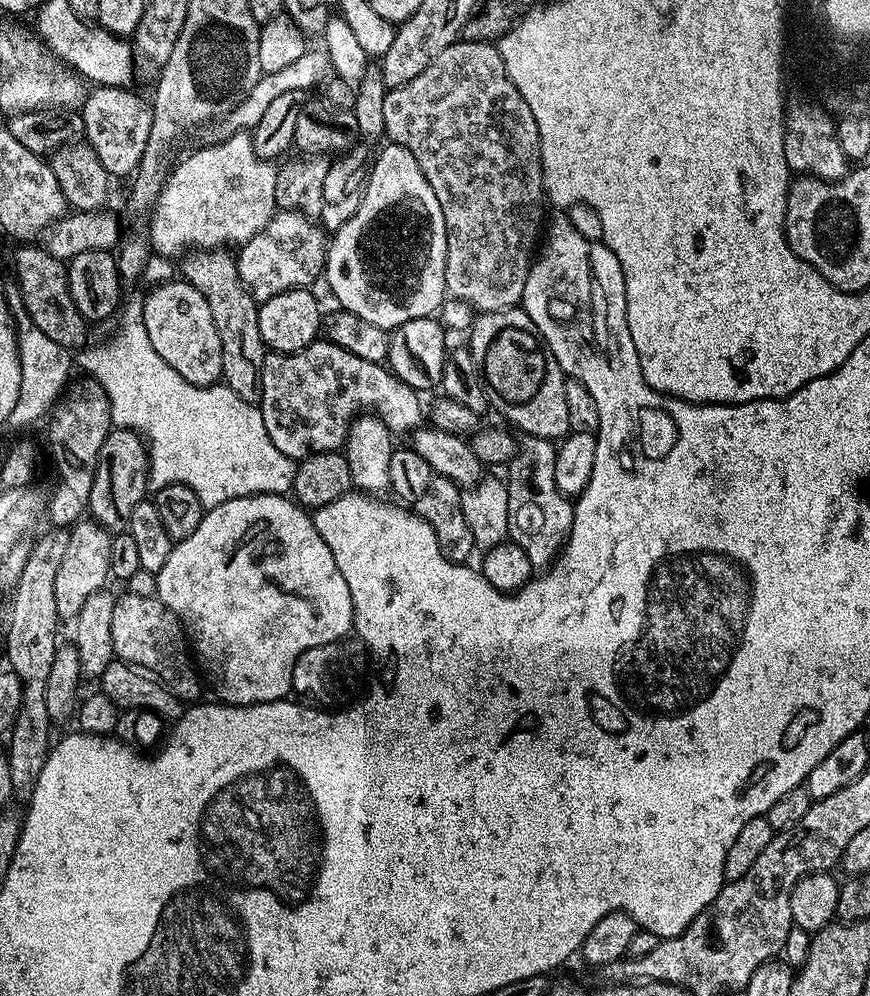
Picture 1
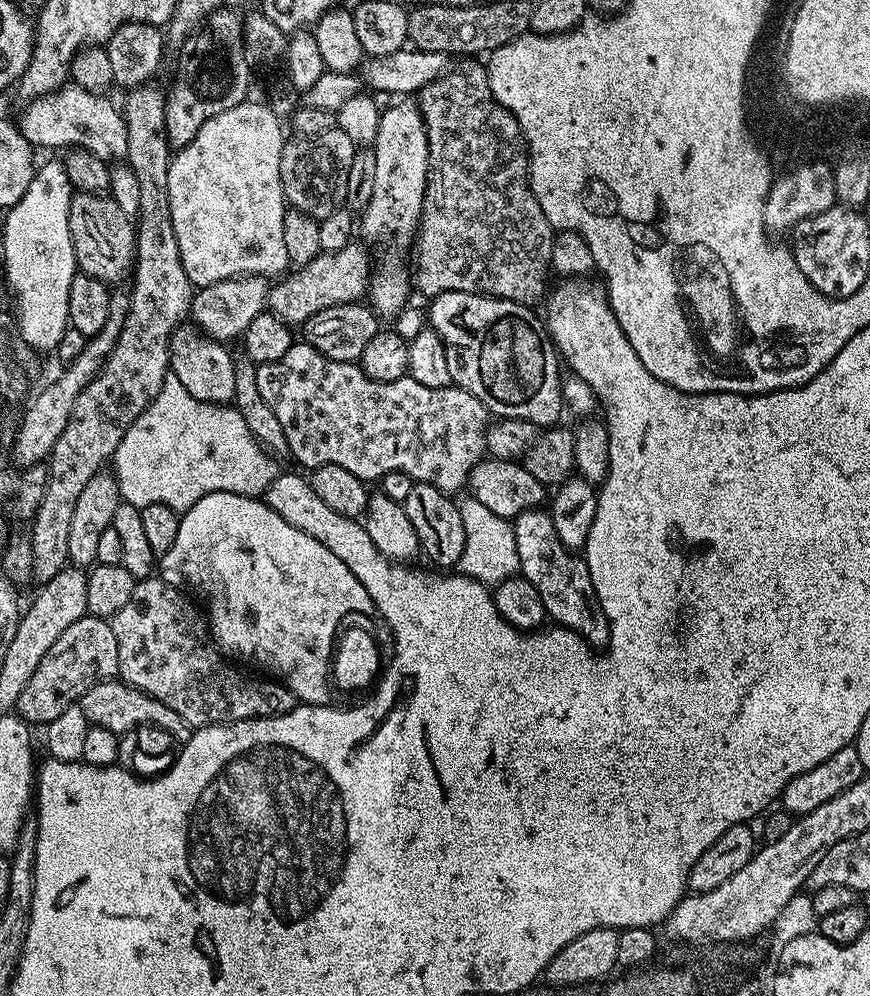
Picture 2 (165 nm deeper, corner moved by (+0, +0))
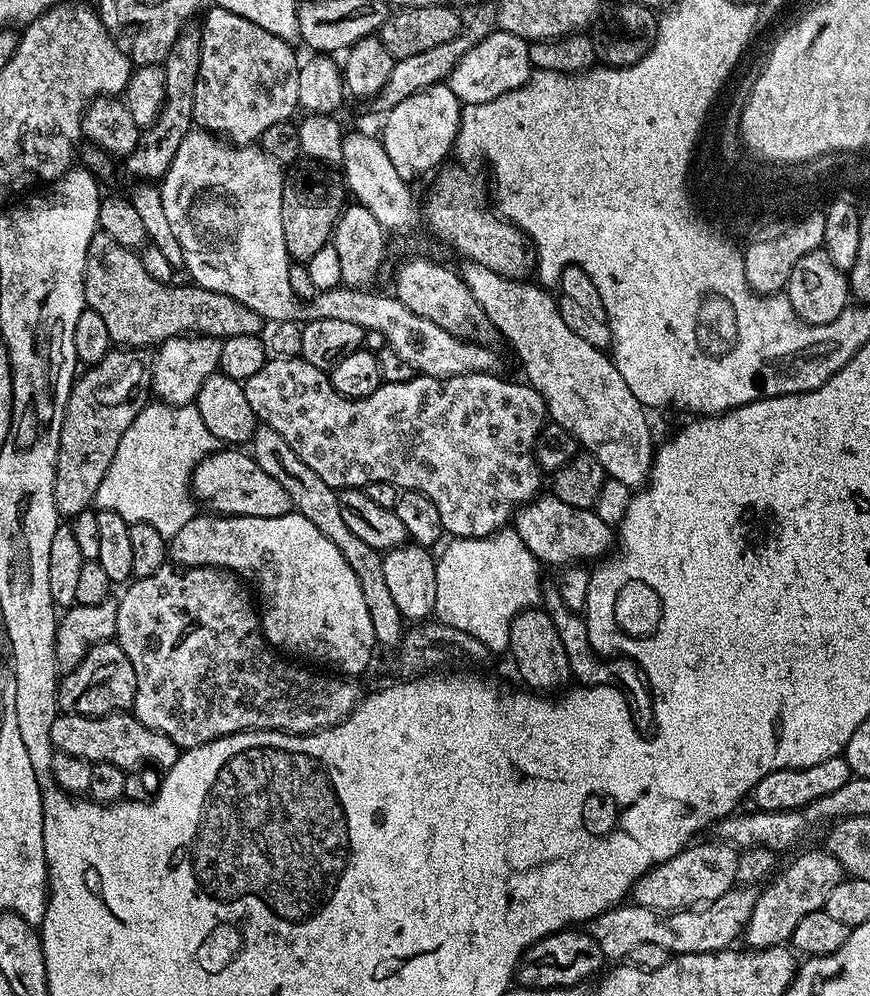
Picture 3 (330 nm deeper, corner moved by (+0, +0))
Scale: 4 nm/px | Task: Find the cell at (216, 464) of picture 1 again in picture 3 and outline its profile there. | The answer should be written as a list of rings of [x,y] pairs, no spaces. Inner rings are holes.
[[[149,402],[138,418],[130,422],[130,430],[122,434],[122,442],[114,450],[114,462],[110,462],[110,470],[106,470],[102,486],[98,486],[95,507],[122,514],[129,524],[154,526],[165,538],[170,538],[197,515],[191,490],[192,471],[217,448],[218,441],[206,430],[206,422],[202,422],[195,403]]]

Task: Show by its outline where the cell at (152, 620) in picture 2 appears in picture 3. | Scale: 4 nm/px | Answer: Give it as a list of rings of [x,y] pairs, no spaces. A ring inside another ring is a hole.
[[[165,562],[157,572],[150,574],[150,578],[133,579],[121,591],[125,592],[118,596],[114,640],[122,646],[126,658],[130,658],[130,666],[134,666],[136,693],[131,711],[143,724],[150,726],[150,730],[166,734],[182,750],[197,748],[206,742],[229,736],[235,732],[267,730],[269,732],[293,732],[295,736],[306,736],[310,732],[319,732],[322,728],[333,728],[335,724],[342,723],[362,699],[362,691],[360,692],[359,686],[356,685],[359,683],[355,679],[339,674],[321,674],[311,667],[301,666],[285,658],[273,648],[264,638],[264,631],[260,628],[260,613],[250,592],[250,597],[248,597],[247,590],[249,592],[245,581],[241,580],[235,572],[228,572],[224,568],[185,568],[175,562]]]

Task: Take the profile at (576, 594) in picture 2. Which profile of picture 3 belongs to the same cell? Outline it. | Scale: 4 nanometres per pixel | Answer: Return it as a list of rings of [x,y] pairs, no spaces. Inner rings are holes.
[[[548,586],[543,589],[542,600],[554,622],[554,627],[558,630],[558,638],[562,638],[562,647],[566,649],[566,662],[570,662],[572,676],[575,679],[580,679],[577,681],[581,685],[590,688],[615,688],[616,691],[621,692],[626,698],[632,721],[636,723],[636,727],[641,730],[651,729],[654,724],[652,694],[639,664],[635,660],[627,658],[605,658],[601,656],[590,642],[590,634],[583,615],[567,608],[555,586]]]

